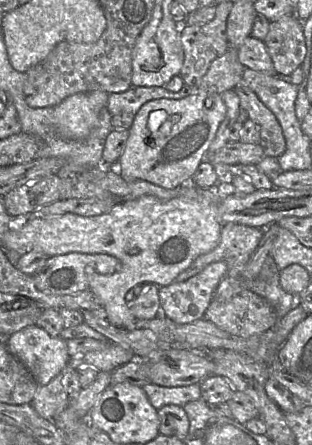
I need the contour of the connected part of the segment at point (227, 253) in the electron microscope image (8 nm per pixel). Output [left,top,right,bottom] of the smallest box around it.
[174,222,263,282]

